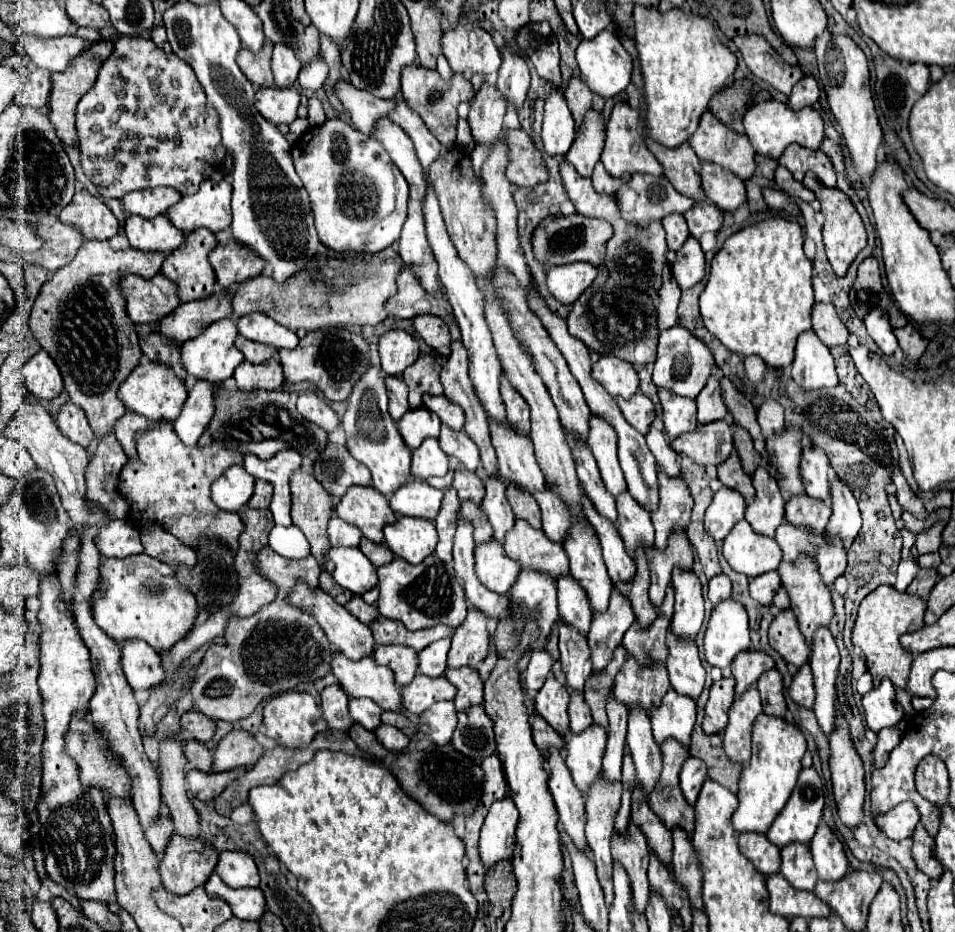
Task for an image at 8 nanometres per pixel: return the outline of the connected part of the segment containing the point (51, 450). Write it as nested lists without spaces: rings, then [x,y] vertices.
[[[26,401],[26,405],[22,405],[22,409],[18,409],[18,413],[12,417],[12,421],[6,425],[6,429],[2,429],[2,435],[20,441],[32,455],[34,463],[48,471],[54,481],[56,481],[56,489],[60,493],[62,505],[68,513],[68,517],[72,519],[74,527],[82,527],[82,525],[102,525],[106,521],[106,515],[102,509],[92,509],[86,501],[86,481],[84,481],[84,471],[88,467],[88,453],[84,447],[80,447],[78,443],[72,443],[68,437],[64,437],[58,429],[58,425],[54,423],[52,415],[48,413],[48,409],[40,403],[32,405]]]

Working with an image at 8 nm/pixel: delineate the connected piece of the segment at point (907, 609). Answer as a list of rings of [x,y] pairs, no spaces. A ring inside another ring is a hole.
[[[880,585],[862,601],[854,631],[852,631],[852,643],[860,647],[862,653],[866,655],[866,665],[874,677],[874,685],[878,685],[886,677],[896,687],[906,687],[910,665],[912,665],[912,655],[900,647],[898,639],[904,633],[922,629],[924,613],[926,613],[926,601],[922,601],[920,597],[908,595],[908,593],[898,593],[892,585]]]

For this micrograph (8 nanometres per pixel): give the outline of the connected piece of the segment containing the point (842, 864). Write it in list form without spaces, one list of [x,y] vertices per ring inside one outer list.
[[[826,823],[818,825],[818,833],[814,835],[814,841],[810,841],[810,849],[814,855],[818,877],[822,881],[838,881],[848,873],[844,845],[838,841],[838,837]]]

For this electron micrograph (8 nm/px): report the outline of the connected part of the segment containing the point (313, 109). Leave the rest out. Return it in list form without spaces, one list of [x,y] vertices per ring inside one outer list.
[[[310,97],[308,101],[308,121],[312,127],[316,125],[322,125],[326,121],[324,117],[324,109],[322,109],[322,103],[316,99],[316,97]]]

